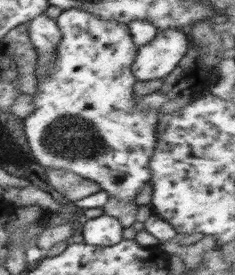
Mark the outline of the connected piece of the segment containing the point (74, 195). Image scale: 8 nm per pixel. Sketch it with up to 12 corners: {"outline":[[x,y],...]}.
{"outline":[[51,168],[49,182],[73,202],[101,191],[97,183]]}

